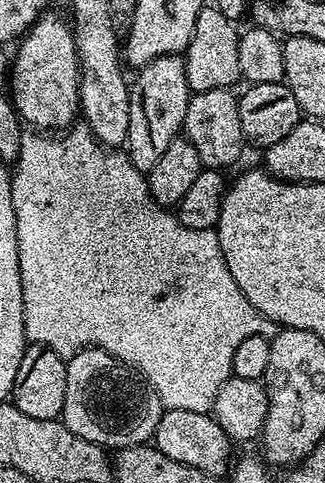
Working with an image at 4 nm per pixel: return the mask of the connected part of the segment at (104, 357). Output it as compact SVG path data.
M94 347L82 349L67 361L65 407L61 420L65 427L69 427L69 431L73 431L73 435L81 435L81 439L89 439L89 443L102 445L108 451L128 449L131 445L146 445L155 436L163 410L159 394L146 380L105 350Z

